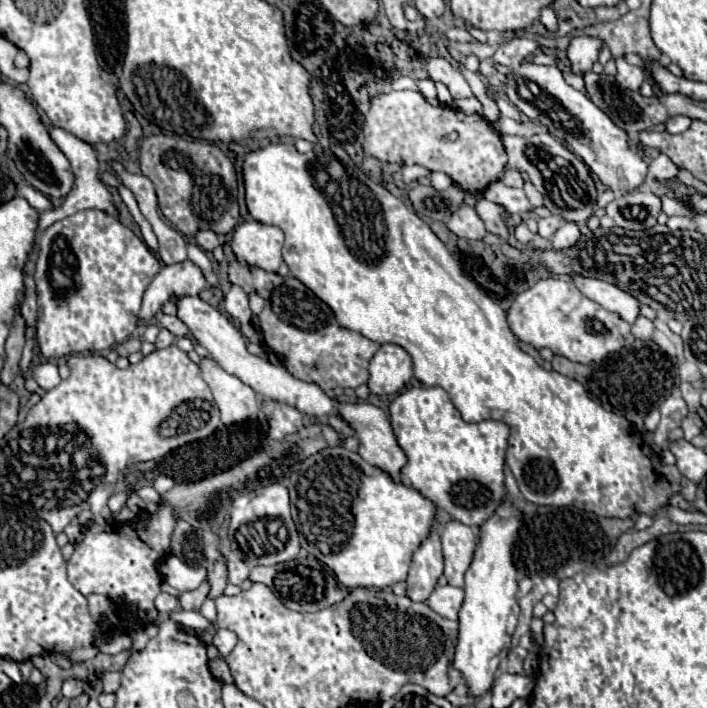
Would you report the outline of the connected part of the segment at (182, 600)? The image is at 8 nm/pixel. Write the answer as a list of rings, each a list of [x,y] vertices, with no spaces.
[[[201,583],[195,591],[187,591],[187,593],[181,593],[179,595],[179,605],[181,609],[185,611],[199,611],[203,601],[207,599],[207,593],[209,593],[209,583]]]

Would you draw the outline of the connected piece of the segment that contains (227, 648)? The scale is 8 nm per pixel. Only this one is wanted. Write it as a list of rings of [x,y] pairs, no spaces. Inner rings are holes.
[[[217,629],[215,637],[213,637],[213,645],[219,649],[219,653],[223,657],[227,657],[233,651],[235,643],[237,643],[237,635],[233,635],[233,631],[229,631],[229,629]]]

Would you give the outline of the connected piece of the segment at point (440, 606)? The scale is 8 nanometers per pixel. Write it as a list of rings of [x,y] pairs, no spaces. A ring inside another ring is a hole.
[[[445,585],[445,587],[435,587],[431,597],[427,599],[427,605],[439,613],[441,617],[445,619],[451,619],[451,621],[457,621],[457,613],[461,609],[461,603],[463,603],[463,589],[459,587],[451,587],[451,585]]]

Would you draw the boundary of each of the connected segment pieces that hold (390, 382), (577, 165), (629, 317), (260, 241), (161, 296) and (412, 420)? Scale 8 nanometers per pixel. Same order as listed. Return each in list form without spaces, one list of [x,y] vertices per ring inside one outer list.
[[[381,345],[369,361],[369,389],[373,395],[395,395],[413,377],[413,365],[407,351],[399,345]]]
[[[539,133],[533,137],[509,137],[503,135],[503,145],[509,155],[511,169],[523,169],[529,175],[529,181],[543,195],[543,205],[553,213],[561,215],[567,221],[581,223],[587,221],[597,207],[597,187],[591,177],[589,167],[577,155],[573,155],[563,143],[553,139],[549,133]]]
[[[575,275],[573,281],[575,281],[577,289],[585,297],[589,297],[591,301],[599,303],[607,311],[619,313],[627,323],[637,321],[641,303],[637,299],[633,299],[633,295],[629,295],[627,291],[621,291],[617,285],[605,283],[601,279],[587,279],[587,277],[581,277],[581,275]]]
[[[245,221],[235,227],[231,249],[237,259],[263,271],[277,271],[281,265],[283,231],[259,221]]]
[[[189,259],[185,263],[165,265],[143,295],[139,323],[147,323],[163,303],[173,299],[173,295],[199,295],[205,287],[207,279],[203,271]]]
[[[441,387],[403,391],[393,399],[389,415],[395,437],[409,461],[401,471],[407,485],[469,527],[481,525],[495,515],[507,497],[503,465],[511,433],[509,425],[501,421],[465,423]]]

